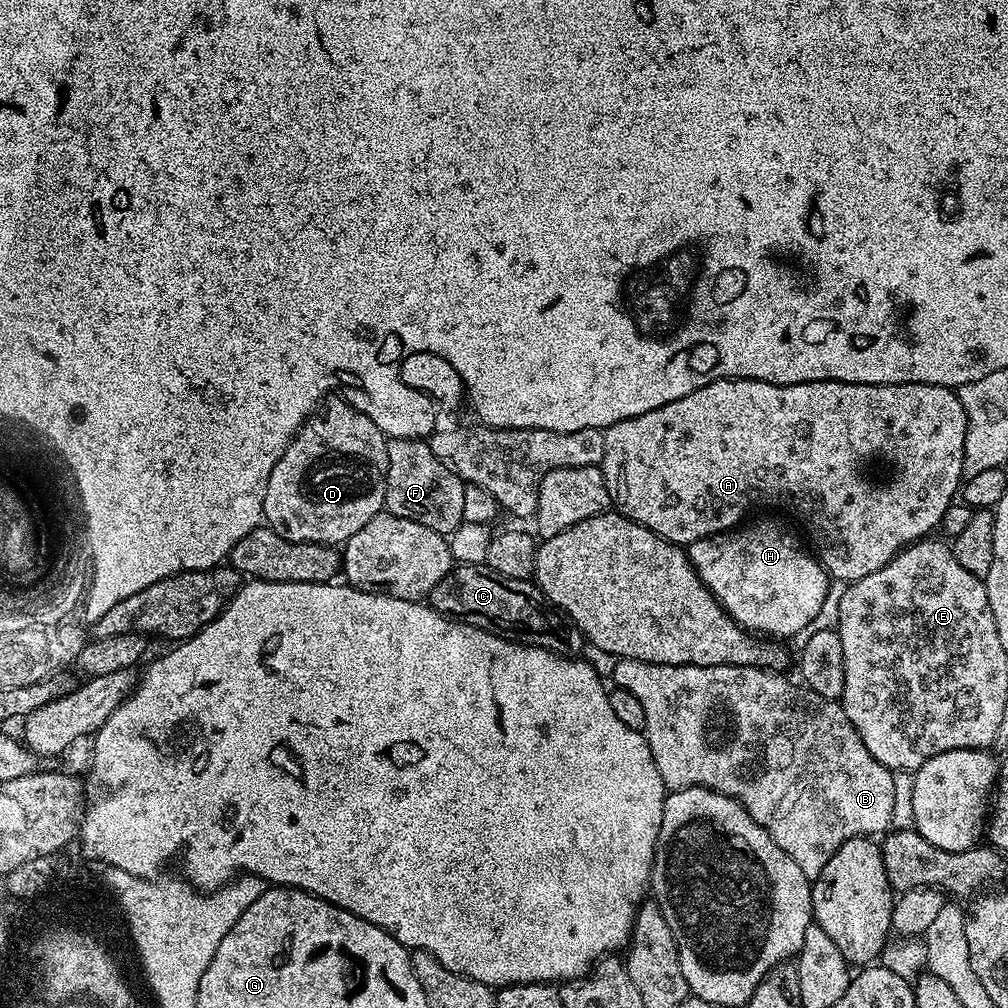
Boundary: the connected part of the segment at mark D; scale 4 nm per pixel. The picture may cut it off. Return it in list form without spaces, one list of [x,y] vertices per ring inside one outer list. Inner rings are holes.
[[[329,399],[323,405],[324,413],[322,408],[319,414],[305,420],[300,431],[288,443],[282,458],[278,458],[274,470],[270,470],[270,482],[266,482],[264,520],[267,527],[290,542],[340,546],[358,534],[358,530],[362,530],[370,518],[385,511],[389,437],[347,400],[335,399]]]

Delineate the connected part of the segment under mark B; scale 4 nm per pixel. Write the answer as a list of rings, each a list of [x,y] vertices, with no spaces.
[[[618,659],[610,680],[615,687],[621,688],[622,690],[630,690],[630,694],[634,694],[634,698],[638,698],[638,702],[642,702],[642,710],[646,714],[646,726],[644,727],[644,732],[648,737],[650,750],[654,754],[654,762],[658,766],[658,774],[662,774],[662,782],[664,783],[665,789],[677,792],[683,788],[708,788],[712,792],[721,792],[730,798],[734,798],[745,808],[745,810],[747,810],[750,814],[750,818],[755,824],[766,829],[770,834],[770,838],[774,838],[774,842],[778,842],[778,846],[782,846],[782,850],[786,850],[786,854],[790,854],[790,858],[794,858],[796,865],[802,869],[802,874],[806,874],[809,878],[814,878],[818,874],[822,874],[822,866],[826,866],[826,862],[830,862],[830,858],[834,858],[834,854],[838,850],[838,846],[842,846],[842,842],[846,842],[850,838],[858,838],[859,836],[872,838],[877,835],[875,832],[884,834],[889,831],[892,823],[892,815],[894,814],[894,774],[886,766],[882,766],[882,762],[878,762],[874,758],[874,754],[870,754],[870,750],[866,750],[866,746],[858,734],[858,730],[854,730],[850,718],[846,718],[843,703],[822,698],[818,694],[814,694],[806,686],[801,686],[799,683],[796,683],[797,685],[791,684],[786,677],[787,675],[770,672],[763,668],[734,666],[733,664],[723,664],[722,666],[694,666],[693,664],[651,664],[650,662],[642,662],[641,660]]]

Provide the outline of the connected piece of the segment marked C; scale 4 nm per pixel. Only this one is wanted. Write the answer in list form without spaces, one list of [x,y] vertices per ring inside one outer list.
[[[457,563],[446,578],[434,586],[426,600],[435,612],[441,612],[449,620],[493,632],[518,644],[545,648],[557,656],[569,658],[579,657],[584,650],[583,632],[549,605],[531,579],[506,578],[487,566]]]

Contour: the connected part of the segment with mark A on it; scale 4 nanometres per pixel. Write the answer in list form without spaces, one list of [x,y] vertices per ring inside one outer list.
[[[715,380],[698,390],[694,390],[690,394],[686,394],[686,398],[678,398],[666,406],[660,406],[658,410],[652,410],[646,414],[638,414],[634,418],[626,418],[622,422],[614,422],[609,428],[603,429],[604,462],[602,471],[606,478],[609,501],[613,505],[621,504],[621,506],[616,505],[619,506],[618,511],[621,516],[626,516],[629,520],[633,520],[634,523],[646,526],[663,540],[669,540],[672,544],[679,544],[681,546],[705,540],[708,536],[717,536],[720,532],[726,532],[737,527],[745,519],[743,516],[751,508],[764,508],[767,504],[789,504],[790,507],[797,508],[800,511],[801,518],[808,523],[808,528],[812,531],[812,540],[816,543],[817,550],[815,549],[815,551],[818,553],[820,563],[824,565],[825,572],[833,580],[842,579],[851,582],[866,578],[866,574],[870,574],[874,570],[886,566],[893,560],[901,548],[906,548],[909,544],[921,539],[920,512],[931,510],[932,504],[928,500],[942,495],[943,492],[952,492],[955,488],[957,491],[961,487],[962,469],[964,467],[964,435],[966,434],[967,425],[966,410],[962,410],[962,402],[959,395],[953,389],[944,388],[940,384],[851,384],[850,382],[838,382],[837,380],[819,380],[818,382],[802,382],[801,384],[771,384],[770,382],[762,382],[761,380]]]

